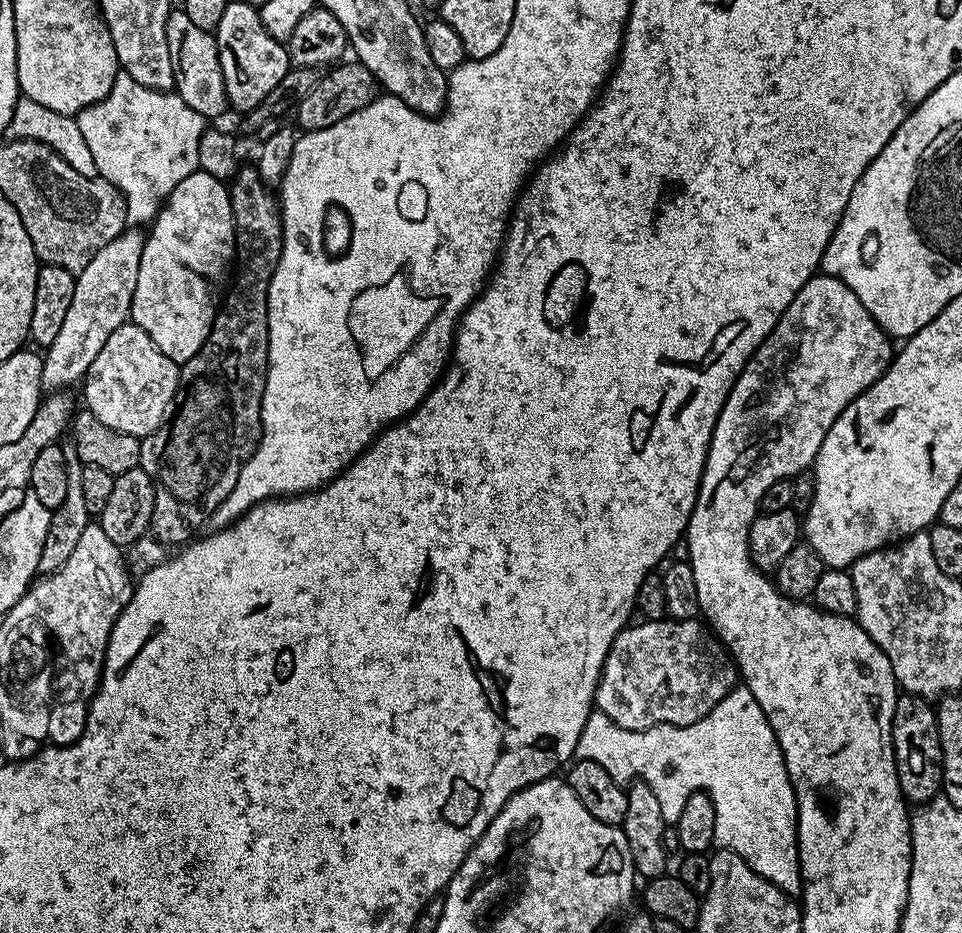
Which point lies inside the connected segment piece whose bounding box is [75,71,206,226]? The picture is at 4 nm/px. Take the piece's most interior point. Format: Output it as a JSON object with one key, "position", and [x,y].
{"position":[143,142]}

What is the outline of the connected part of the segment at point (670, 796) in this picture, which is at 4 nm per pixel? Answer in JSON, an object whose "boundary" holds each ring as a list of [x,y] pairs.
{"boundary":[[[733,688],[726,698],[722,698],[722,702],[718,702],[718,706],[714,706],[714,710],[710,710],[710,714],[693,724],[655,724],[646,730],[626,730],[610,722],[606,714],[593,710],[578,738],[575,759],[598,762],[598,766],[602,766],[602,770],[606,770],[606,774],[610,774],[610,778],[619,784],[627,785],[637,780],[650,786],[658,798],[658,806],[662,806],[665,825],[678,822],[682,806],[686,806],[686,798],[690,798],[692,792],[704,792],[712,799],[717,825],[721,829],[731,824],[740,828],[738,851],[741,858],[759,876],[778,886],[778,890],[789,894],[801,891],[800,859],[796,845],[796,795],[774,730],[770,730],[770,722],[766,722],[762,706],[754,702],[754,694],[750,694],[748,688]]]}

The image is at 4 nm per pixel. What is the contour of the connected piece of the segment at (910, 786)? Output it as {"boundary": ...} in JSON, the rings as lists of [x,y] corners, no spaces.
{"boundary":[[[897,695],[892,719],[892,745],[896,755],[900,792],[905,801],[909,805],[919,806],[941,795],[944,782],[942,746],[938,738],[936,710],[929,701],[921,696]]]}

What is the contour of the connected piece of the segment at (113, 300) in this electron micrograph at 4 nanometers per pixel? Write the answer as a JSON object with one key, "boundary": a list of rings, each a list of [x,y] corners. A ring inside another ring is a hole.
{"boundary":[[[125,230],[118,238],[114,238],[76,276],[74,298],[70,302],[70,310],[58,329],[58,338],[43,353],[44,369],[42,370],[42,386],[44,392],[51,394],[70,388],[85,379],[102,346],[106,346],[106,338],[118,330],[132,315],[132,299],[134,286],[138,286],[138,266],[142,262],[142,250],[146,239],[140,230]]]}

